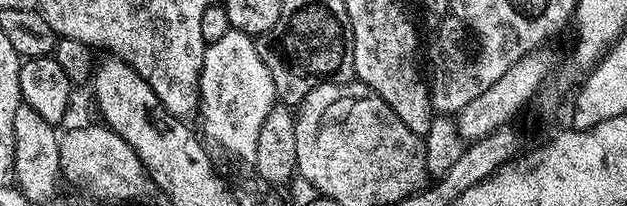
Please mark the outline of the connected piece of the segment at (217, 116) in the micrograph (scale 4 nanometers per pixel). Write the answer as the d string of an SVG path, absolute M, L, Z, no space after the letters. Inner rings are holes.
M230 29L227 35L223 35L223 39L215 39L206 44L199 86L199 114L201 113L202 129L200 132L214 150L222 149L229 157L238 157L245 163L252 162L255 143L259 139L259 127L263 127L263 119L267 119L267 111L271 111L276 101L277 88L271 79L271 71L267 71L263 59L259 59L257 42L254 38L247 33L241 33L238 29Z

